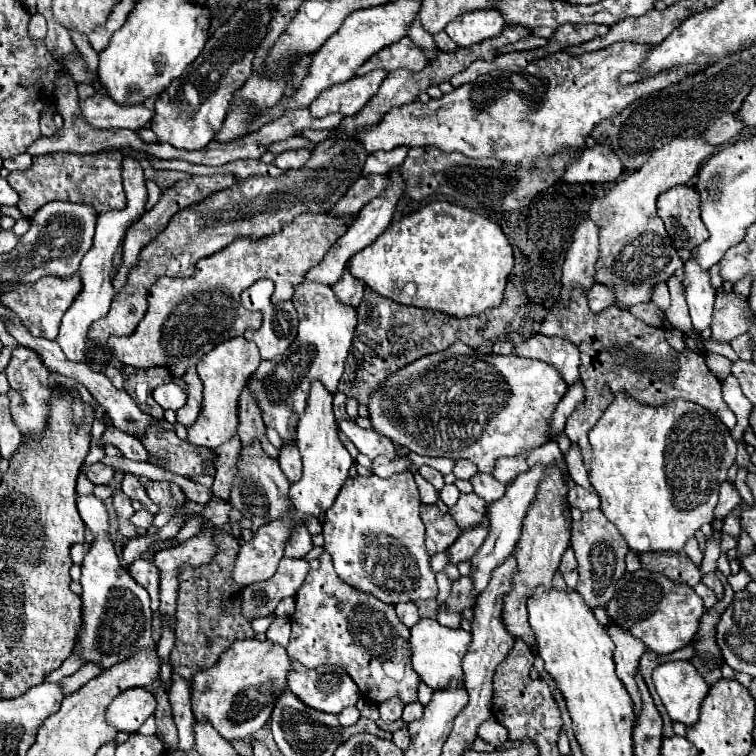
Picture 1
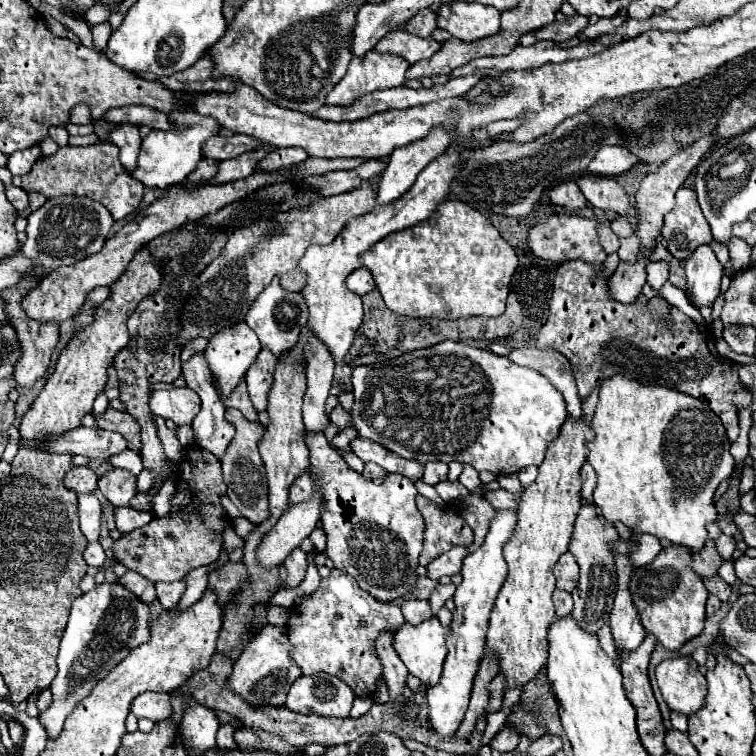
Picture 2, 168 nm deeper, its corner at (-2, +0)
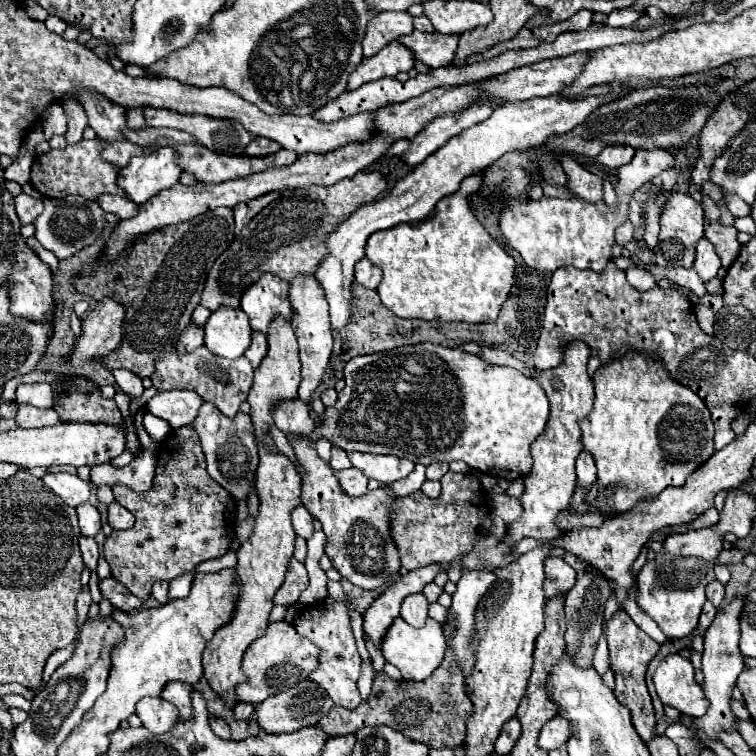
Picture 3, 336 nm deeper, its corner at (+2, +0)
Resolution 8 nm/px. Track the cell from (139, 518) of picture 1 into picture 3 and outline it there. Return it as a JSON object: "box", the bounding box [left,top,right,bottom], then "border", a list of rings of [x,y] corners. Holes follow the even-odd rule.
{"box":[108,501,134,529],"border":[[[114,501],[108,505],[108,525],[112,529],[130,529],[134,525],[134,515]]]}

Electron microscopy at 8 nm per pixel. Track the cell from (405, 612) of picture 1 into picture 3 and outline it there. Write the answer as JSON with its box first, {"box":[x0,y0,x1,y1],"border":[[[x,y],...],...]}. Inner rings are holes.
{"box":[400,593,428,627],"border":[[[416,593],[416,595],[408,595],[404,601],[402,601],[402,611],[400,611],[400,617],[410,625],[410,627],[422,627],[428,619],[428,601],[422,593]]]}

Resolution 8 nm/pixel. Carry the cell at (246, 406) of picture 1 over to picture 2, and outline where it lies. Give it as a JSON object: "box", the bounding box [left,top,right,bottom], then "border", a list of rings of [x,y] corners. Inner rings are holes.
{"box":[246,349,276,411],"border":[[[262,349],[256,363],[246,373],[250,401],[256,411],[266,411],[268,393],[270,393],[270,387],[274,381],[274,369],[276,369],[276,357],[272,353],[268,353],[266,349]]]}

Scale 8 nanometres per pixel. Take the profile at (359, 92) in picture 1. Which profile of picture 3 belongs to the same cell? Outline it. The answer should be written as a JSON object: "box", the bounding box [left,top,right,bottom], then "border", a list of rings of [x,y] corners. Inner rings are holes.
{"box":[348,41,414,89],"border":[[[392,41],[380,53],[370,59],[364,59],[348,81],[348,89],[358,89],[368,81],[376,81],[382,77],[394,77],[400,71],[410,71],[414,67],[412,51],[400,41]]]}

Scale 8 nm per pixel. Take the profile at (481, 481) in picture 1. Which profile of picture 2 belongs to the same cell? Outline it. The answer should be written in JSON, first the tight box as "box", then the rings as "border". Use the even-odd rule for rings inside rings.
{"box":[484,489,516,509],"border":[[[492,489],[488,493],[484,493],[484,497],[488,499],[488,503],[496,509],[512,509],[512,505],[516,505],[516,501],[512,501],[512,493],[508,493],[506,489]]]}

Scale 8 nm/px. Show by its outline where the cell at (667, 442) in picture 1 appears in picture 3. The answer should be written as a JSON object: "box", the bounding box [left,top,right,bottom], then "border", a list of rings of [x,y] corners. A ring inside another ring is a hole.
{"box":[580,351,714,513],"border":[[[628,351],[620,359],[612,359],[600,365],[594,373],[594,405],[592,411],[580,421],[582,443],[596,461],[600,489],[616,485],[614,491],[614,511],[624,513],[638,499],[660,493],[668,485],[684,485],[684,481],[714,453],[714,427],[710,411],[704,401],[688,387],[680,385],[664,369],[664,363],[654,357],[646,359],[646,353]]]}

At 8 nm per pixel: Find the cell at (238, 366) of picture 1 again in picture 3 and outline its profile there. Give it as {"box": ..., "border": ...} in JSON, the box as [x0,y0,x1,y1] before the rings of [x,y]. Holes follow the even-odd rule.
{"box":[204,307,252,359],"border":[[[220,307],[206,321],[204,333],[204,345],[212,353],[224,359],[236,359],[248,349],[252,327],[242,309]]]}

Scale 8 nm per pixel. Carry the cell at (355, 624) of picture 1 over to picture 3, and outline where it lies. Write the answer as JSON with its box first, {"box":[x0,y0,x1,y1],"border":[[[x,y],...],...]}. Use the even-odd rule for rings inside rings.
{"box":[294,603,360,709],"border":[[[334,603],[326,609],[326,605],[316,605],[316,607],[308,607],[300,613],[298,621],[294,623],[296,631],[304,637],[308,637],[312,643],[320,645],[322,653],[320,653],[320,665],[316,671],[312,671],[312,681],[318,683],[336,705],[344,705],[348,709],[354,709],[356,705],[360,705],[360,693],[356,687],[356,681],[360,677],[360,655],[356,651],[356,641],[352,635],[352,627],[350,627],[350,617],[346,611],[346,603]]]}

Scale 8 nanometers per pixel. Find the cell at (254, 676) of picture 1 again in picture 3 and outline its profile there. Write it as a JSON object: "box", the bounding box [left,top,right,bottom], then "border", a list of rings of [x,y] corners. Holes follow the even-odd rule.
{"box":[238,621,320,705],"border":[[[286,621],[270,623],[266,633],[260,639],[252,641],[244,653],[242,669],[248,677],[248,683],[238,685],[238,699],[258,705],[266,697],[276,695],[288,687],[294,687],[296,683],[308,679],[310,673],[318,667],[318,655],[320,655],[320,647],[316,647],[306,637],[298,635],[294,625]]]}

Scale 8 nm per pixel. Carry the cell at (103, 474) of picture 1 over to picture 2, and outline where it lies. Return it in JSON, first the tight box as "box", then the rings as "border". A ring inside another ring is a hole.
{"box":[64,467,98,493],"border":[[[72,467],[64,477],[64,485],[76,493],[92,493],[98,487],[98,475],[90,467]]]}

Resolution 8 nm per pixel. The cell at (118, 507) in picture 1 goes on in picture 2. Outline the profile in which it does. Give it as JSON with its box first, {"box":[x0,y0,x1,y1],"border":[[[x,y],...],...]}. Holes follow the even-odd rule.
{"box":[98,469,136,507],"border":[[[112,469],[98,479],[98,489],[114,507],[130,507],[130,499],[136,495],[136,477],[124,469]]]}

